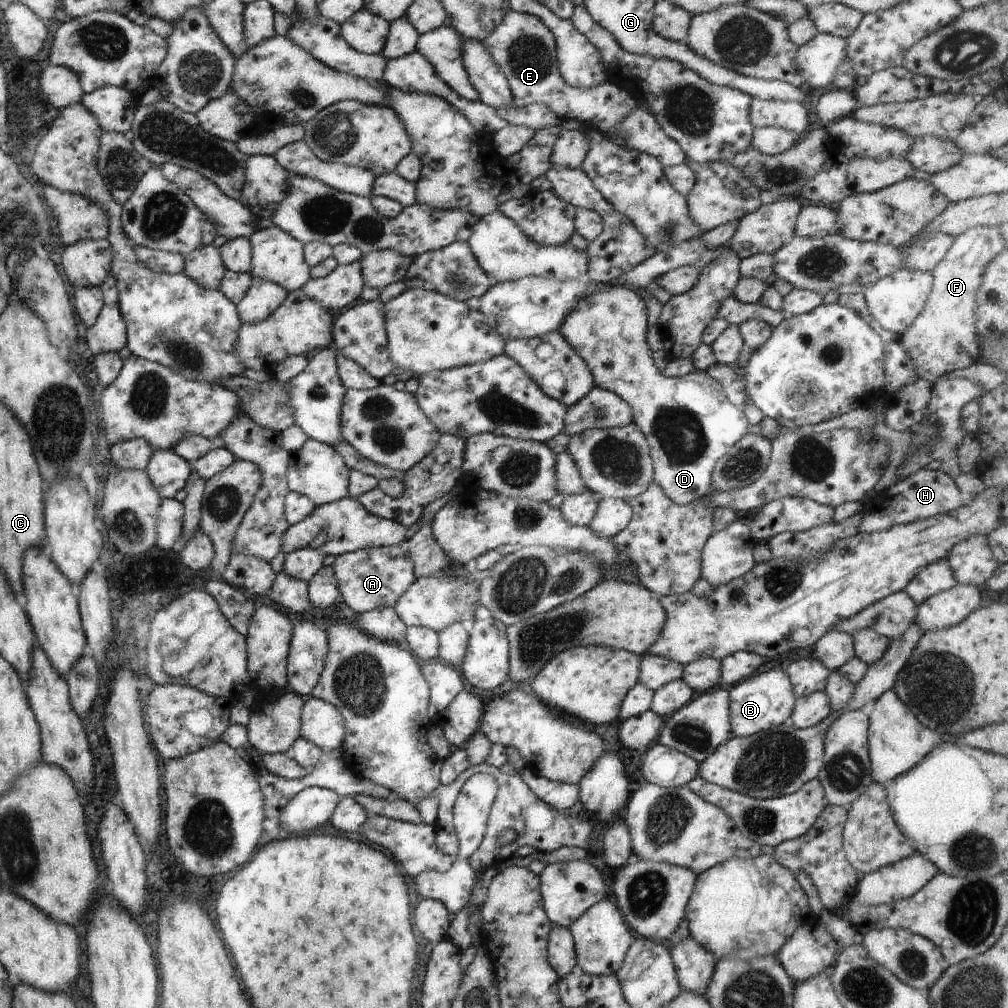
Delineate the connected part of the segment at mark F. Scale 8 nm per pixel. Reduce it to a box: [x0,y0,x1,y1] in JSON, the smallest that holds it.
[897,225,1004,384]

